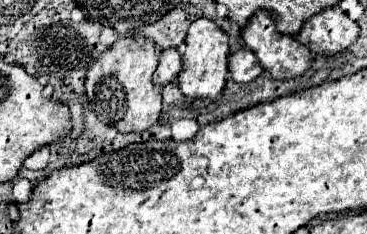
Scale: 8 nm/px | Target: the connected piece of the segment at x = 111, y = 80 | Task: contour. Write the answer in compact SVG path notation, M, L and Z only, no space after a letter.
M128 35L120 37L90 65L86 73L86 95L90 109L102 123L116 127L120 133L142 133L158 121L162 95L152 83L156 63L156 43L150 37Z

